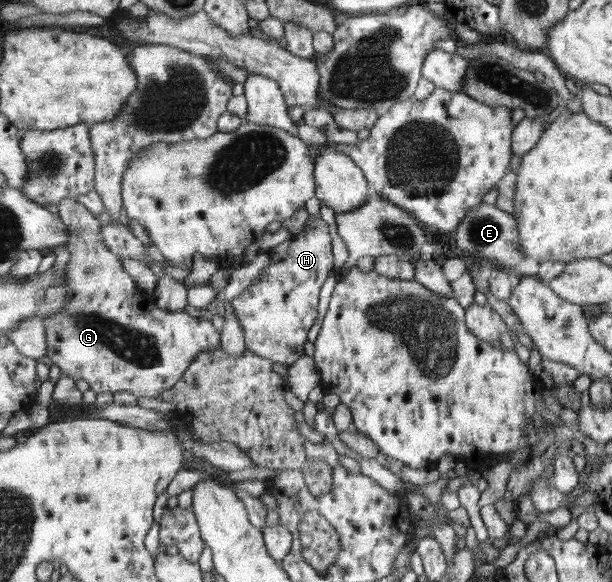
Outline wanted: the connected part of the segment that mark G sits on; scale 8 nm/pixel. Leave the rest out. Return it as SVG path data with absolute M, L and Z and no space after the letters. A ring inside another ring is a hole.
M72 198L59 203L58 212L68 225L71 238L67 250L71 253L66 264L66 278L70 286L69 305L63 312L47 316L44 320L48 338L48 358L60 372L72 378L85 380L95 393L129 391L148 398L159 397L172 388L186 373L199 353L212 352L221 346L221 333L212 318L192 318L184 311L171 312L157 306L151 292L138 288L136 280L124 270L125 262L102 242L102 224L84 205Z

